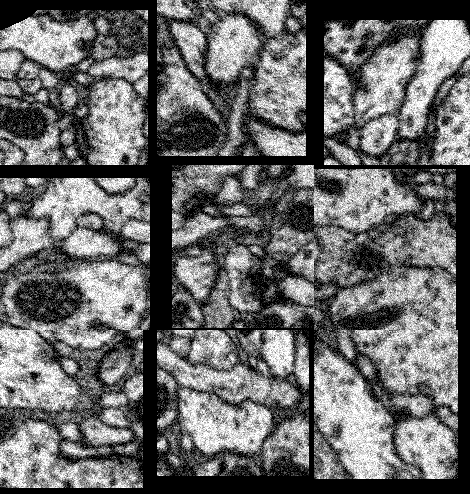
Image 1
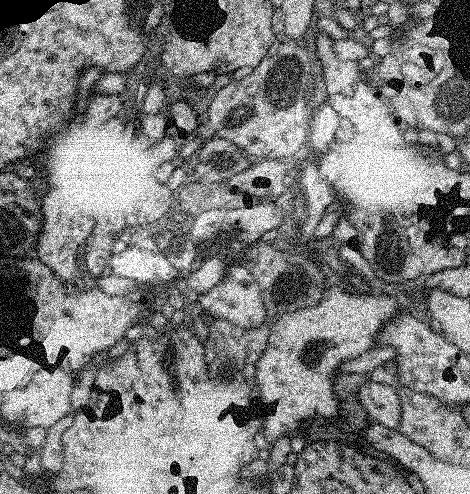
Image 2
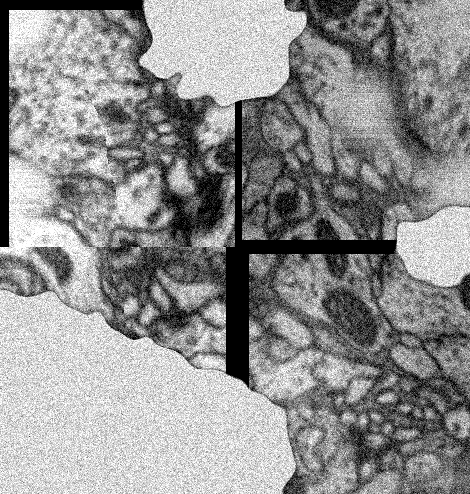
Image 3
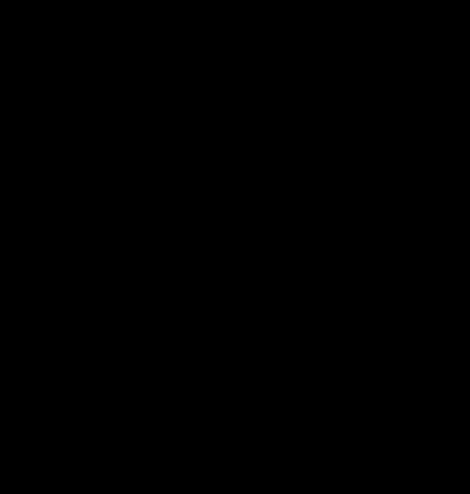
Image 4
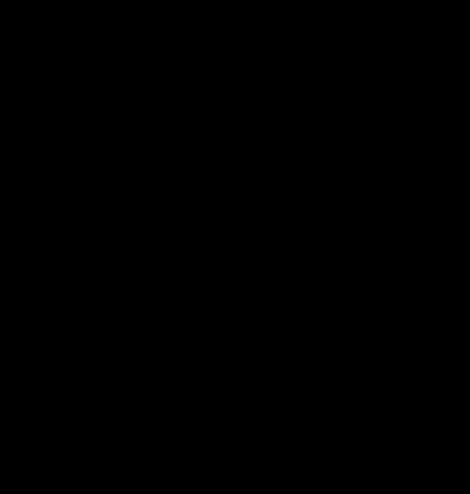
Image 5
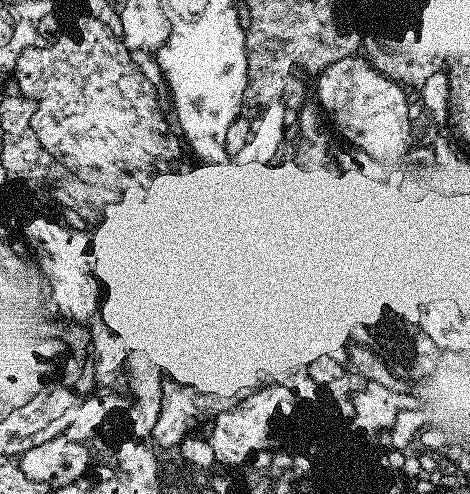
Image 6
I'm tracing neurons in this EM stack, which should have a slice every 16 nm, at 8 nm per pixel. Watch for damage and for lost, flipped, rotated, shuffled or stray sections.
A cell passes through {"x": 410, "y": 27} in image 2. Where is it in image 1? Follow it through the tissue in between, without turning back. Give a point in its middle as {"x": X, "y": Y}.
{"x": 29, "y": 125}

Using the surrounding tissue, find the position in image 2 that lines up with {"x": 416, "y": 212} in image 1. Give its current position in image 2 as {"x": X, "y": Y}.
{"x": 263, "y": 432}

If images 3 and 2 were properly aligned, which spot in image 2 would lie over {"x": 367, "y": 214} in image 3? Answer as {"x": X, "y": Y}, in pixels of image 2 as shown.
{"x": 192, "y": 91}

